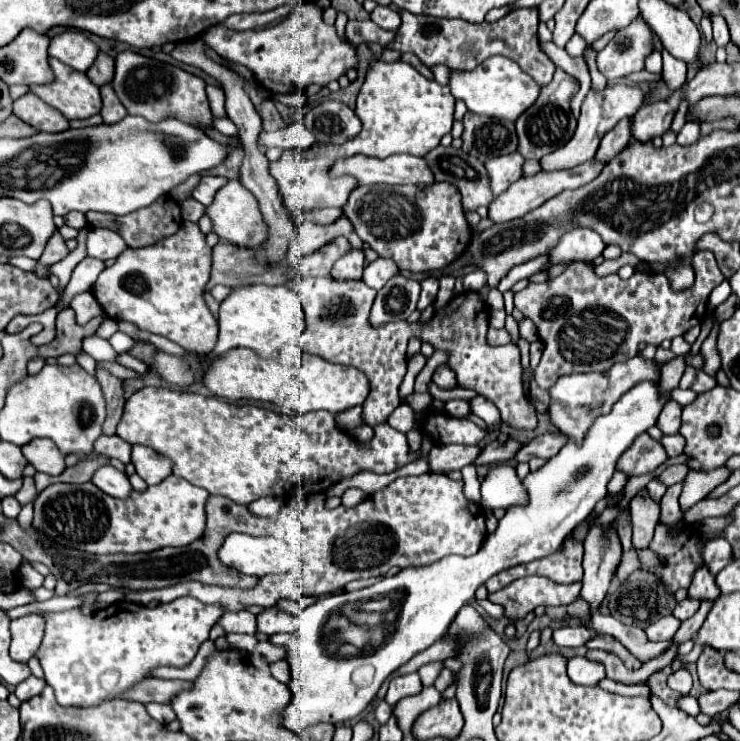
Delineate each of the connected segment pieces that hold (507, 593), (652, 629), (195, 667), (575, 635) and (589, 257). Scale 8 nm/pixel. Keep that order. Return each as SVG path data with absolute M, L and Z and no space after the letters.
M524 577L512 581L510 585L506 585L496 593L490 593L488 599L504 607L506 619L518 621L524 619L538 605L542 607L570 605L580 597L580 587L582 587L580 581L568 585L556 585L546 577Z
M668 615L668 617L662 617L660 621L648 625L644 631L650 641L672 641L678 627L680 627L680 621L676 621L676 617L672 617L672 615Z
M208 639L208 641L200 647L200 651L196 653L196 657L194 657L186 667L156 667L150 675L152 675L152 677L164 677L164 679L194 681L194 679L200 675L204 663L208 661L208 657L212 655L214 649L216 649L216 647L214 647L214 641Z
M564 625L560 629L554 631L554 643L556 647L580 647L580 645L586 645L596 633L592 633L592 629L584 629L582 625L578 627L570 627L570 625Z
M574 227L572 231L564 233L558 239L558 245L548 251L548 265L542 267L542 271L548 271L554 265L560 263L572 263L572 261L584 261L592 263L602 251L604 251L602 237L588 229L588 227Z

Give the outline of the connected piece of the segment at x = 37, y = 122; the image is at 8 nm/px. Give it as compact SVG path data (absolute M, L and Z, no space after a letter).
M26 93L18 101L14 101L14 115L32 125L34 129L46 133L60 133L70 127L68 119L58 111L40 101L34 93Z

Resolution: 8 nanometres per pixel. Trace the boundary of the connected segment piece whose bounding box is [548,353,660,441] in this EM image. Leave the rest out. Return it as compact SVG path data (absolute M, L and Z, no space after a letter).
M640 353L624 363L616 363L604 373L584 373L584 375L568 375L560 377L558 383L550 389L550 421L554 427L562 433L566 433L570 439L580 441L596 415L608 413L612 405L626 393L630 391L636 383L640 381L660 381L660 365L656 359L644 359Z

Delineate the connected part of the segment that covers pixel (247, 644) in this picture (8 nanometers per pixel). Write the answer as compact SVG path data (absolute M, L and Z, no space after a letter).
M228 633L226 641L232 649L238 651L252 651L256 645L256 637L254 635L236 635L236 633Z

